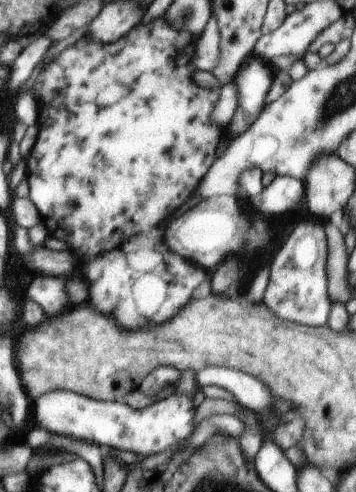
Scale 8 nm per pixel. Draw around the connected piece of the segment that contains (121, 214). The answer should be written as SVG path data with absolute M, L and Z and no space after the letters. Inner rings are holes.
M164 16L136 25L129 30L126 36L111 43L95 41L86 35L72 46L69 45L62 50L49 65L47 64L32 86L33 91L39 97L39 105L42 108L50 108L50 111L40 111L42 134L40 134L40 140L38 140L32 156L28 158L28 180L32 184L30 198L40 208L44 216L43 220L48 224L46 228L49 236L60 234L60 238L68 238L68 242L72 242L72 246L76 246L76 250L80 250L80 254L84 254L84 258L88 258L88 260L82 258L82 262L84 262L82 272L86 272L84 280L88 284L90 304L96 306L96 310L104 310L104 314L114 318L115 322L127 331L143 331L147 327L171 321L171 318L174 318L180 312L180 309L183 309L192 300L194 288L198 288L204 280L208 280L204 268L200 268L197 263L192 264L191 259L184 258L183 255L176 253L164 242L164 232L166 232L164 220L190 198L190 194L196 190L196 186L210 172L211 166L217 159L216 148L218 148L218 136L220 136L219 132L222 128L219 125L212 124L210 116L216 108L220 94L212 89L200 90L200 86L194 84L194 80L192 80L192 74L195 71L192 58L194 58L194 50L196 50L200 37L200 35L192 34L189 30L176 30L175 27L168 24ZM60 92L68 92L66 112L56 111L54 106L50 106Z

